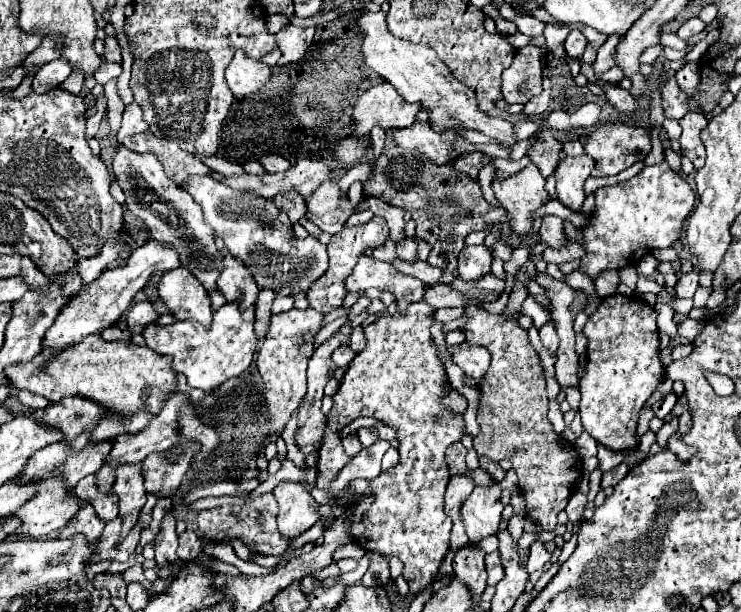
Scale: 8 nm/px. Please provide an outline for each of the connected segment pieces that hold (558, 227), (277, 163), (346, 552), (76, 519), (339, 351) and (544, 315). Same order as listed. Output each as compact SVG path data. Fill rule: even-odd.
M546 215L542 219L542 227L538 233L540 233L540 239L552 249L562 249L568 241L568 237L564 233L564 221L554 215Z
M270 153L270 155L262 155L258 159L262 163L262 167L268 171L268 173L280 173L280 171L288 171L290 169L290 161L276 155L276 153Z
M352 541L344 546L340 546L336 549L333 555L333 562L337 562L340 559L352 558L359 560L365 554L365 550L358 545L358 543Z
M84 505L80 507L80 511L70 519L70 523L66 523L66 527L62 527L62 531L58 533L58 539L72 539L78 533L86 537L88 543L96 541L100 537L104 529L104 523L98 521L98 517L94 515L94 509Z
M340 346L332 354L332 361L337 367L346 369L356 353L349 346Z
M532 295L526 297L526 301L524 301L524 305L522 305L522 311L524 311L524 315L528 315L528 317L534 319L534 327L536 327L536 329L550 321L548 309L544 309L540 303L536 303L536 299L534 299Z

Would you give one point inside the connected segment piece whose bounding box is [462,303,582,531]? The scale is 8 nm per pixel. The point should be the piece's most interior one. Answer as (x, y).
(513, 401)

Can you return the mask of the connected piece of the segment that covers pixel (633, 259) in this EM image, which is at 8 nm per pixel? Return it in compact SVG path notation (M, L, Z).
M666 161L644 167L638 175L634 175L628 181L600 187L596 189L594 195L596 195L596 209L590 217L590 225L584 229L584 249L588 253L586 257L582 257L580 265L580 271L588 273L592 279L596 279L598 273L604 269L632 267L634 263L638 263L638 259L642 259L642 255L648 255L652 249L670 247L680 237L684 221L694 207L694 191L690 189L688 181L678 173L674 173Z

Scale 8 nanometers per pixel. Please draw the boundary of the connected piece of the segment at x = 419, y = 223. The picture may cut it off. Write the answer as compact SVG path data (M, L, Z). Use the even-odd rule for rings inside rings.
M398 145L382 151L374 165L374 177L364 183L364 191L370 191L372 197L378 197L412 215L416 221L416 235L434 243L428 263L442 269L440 283L444 285L460 277L456 275L456 261L458 253L464 249L466 235L498 221L506 221L506 209L494 209L488 205L474 179L458 175L452 167L434 167L434 163L426 163L426 159L422 159L416 151L406 151Z

